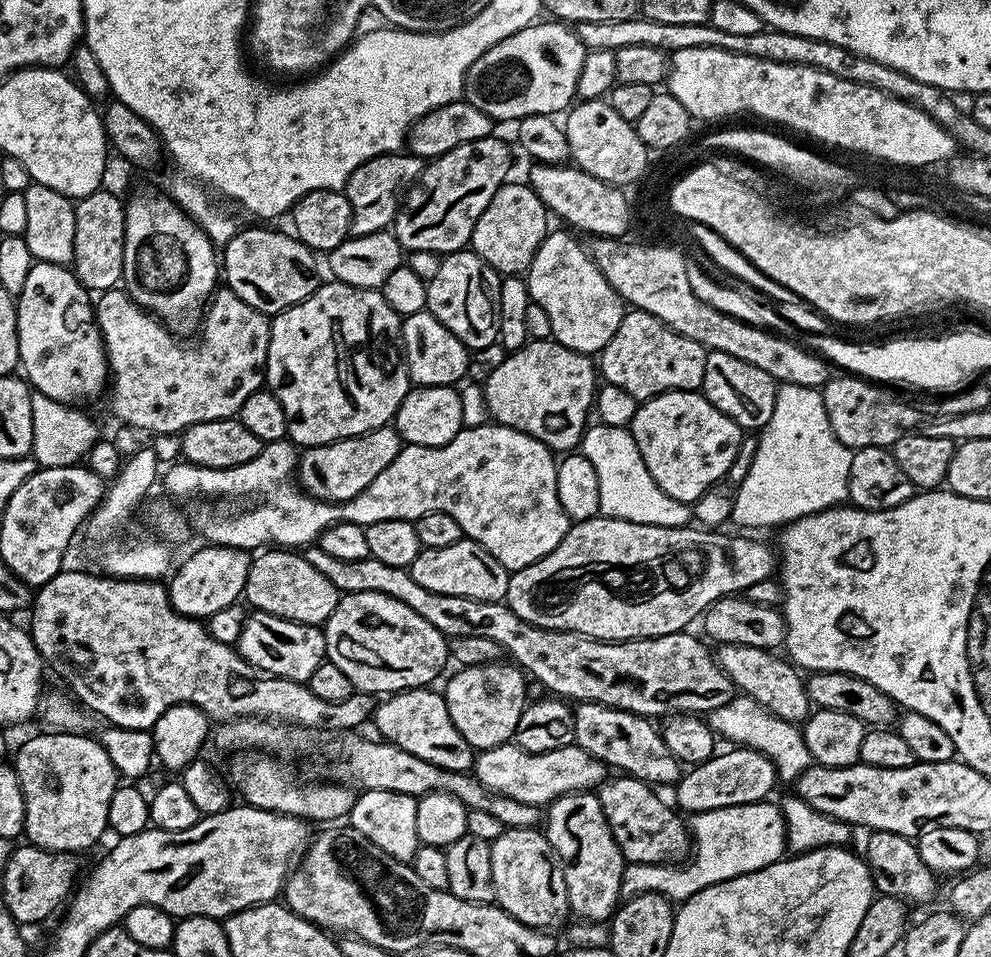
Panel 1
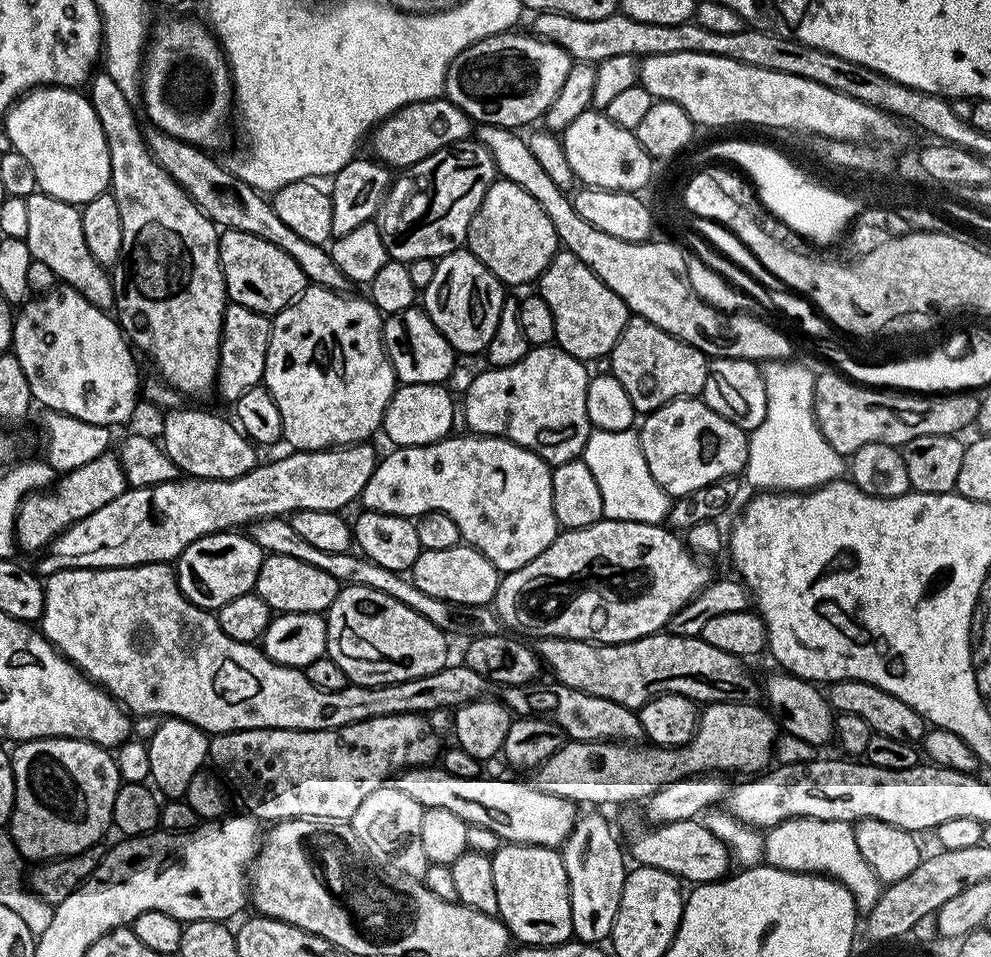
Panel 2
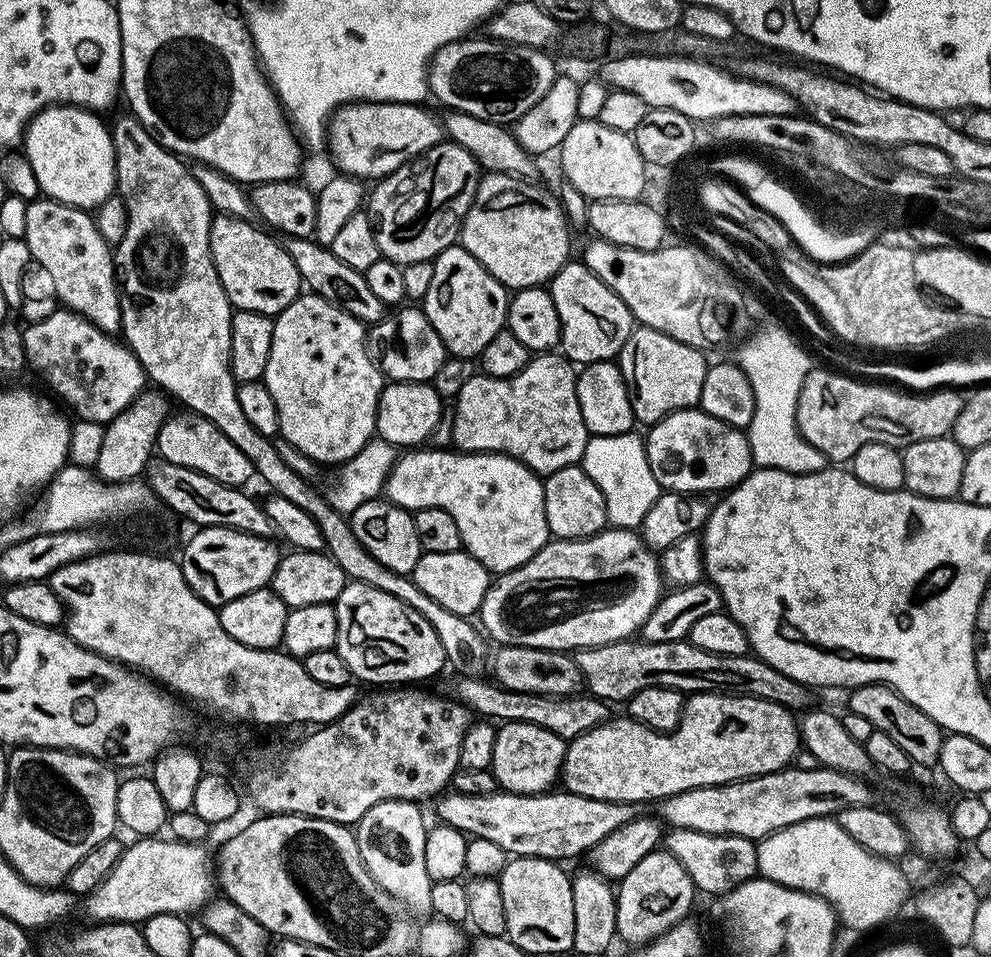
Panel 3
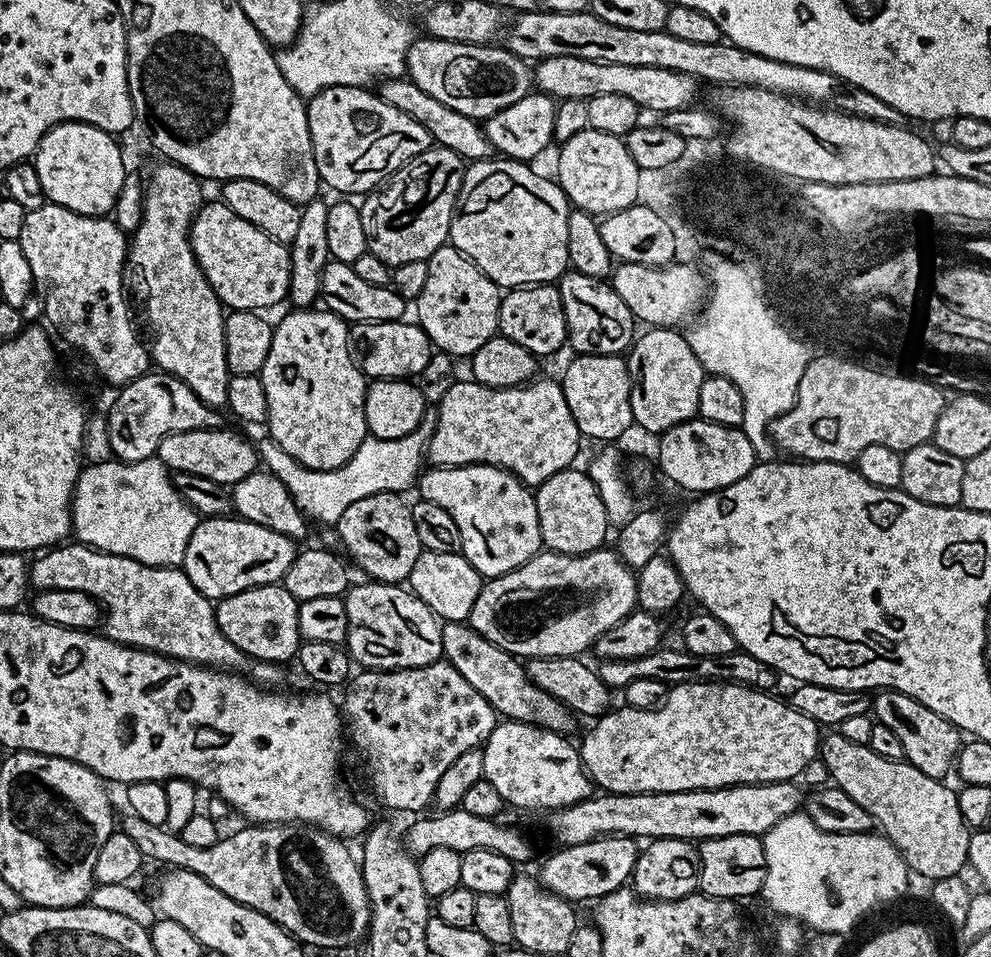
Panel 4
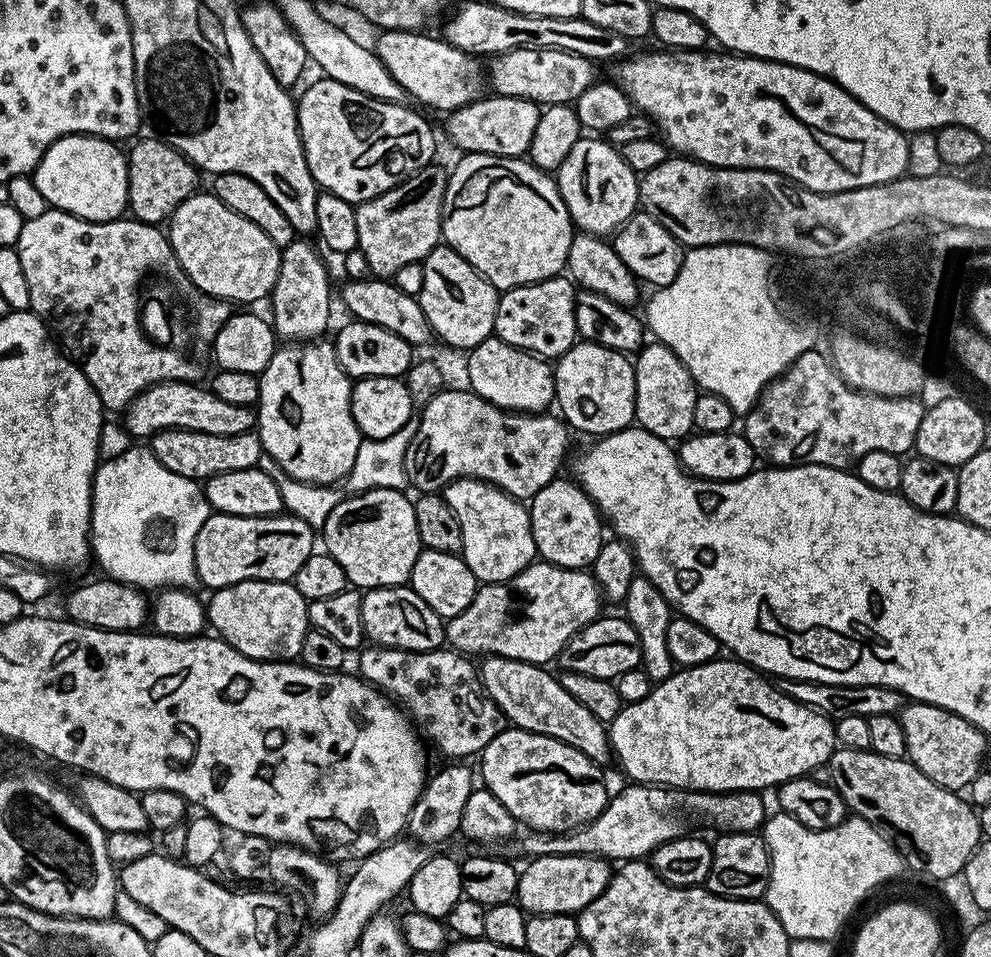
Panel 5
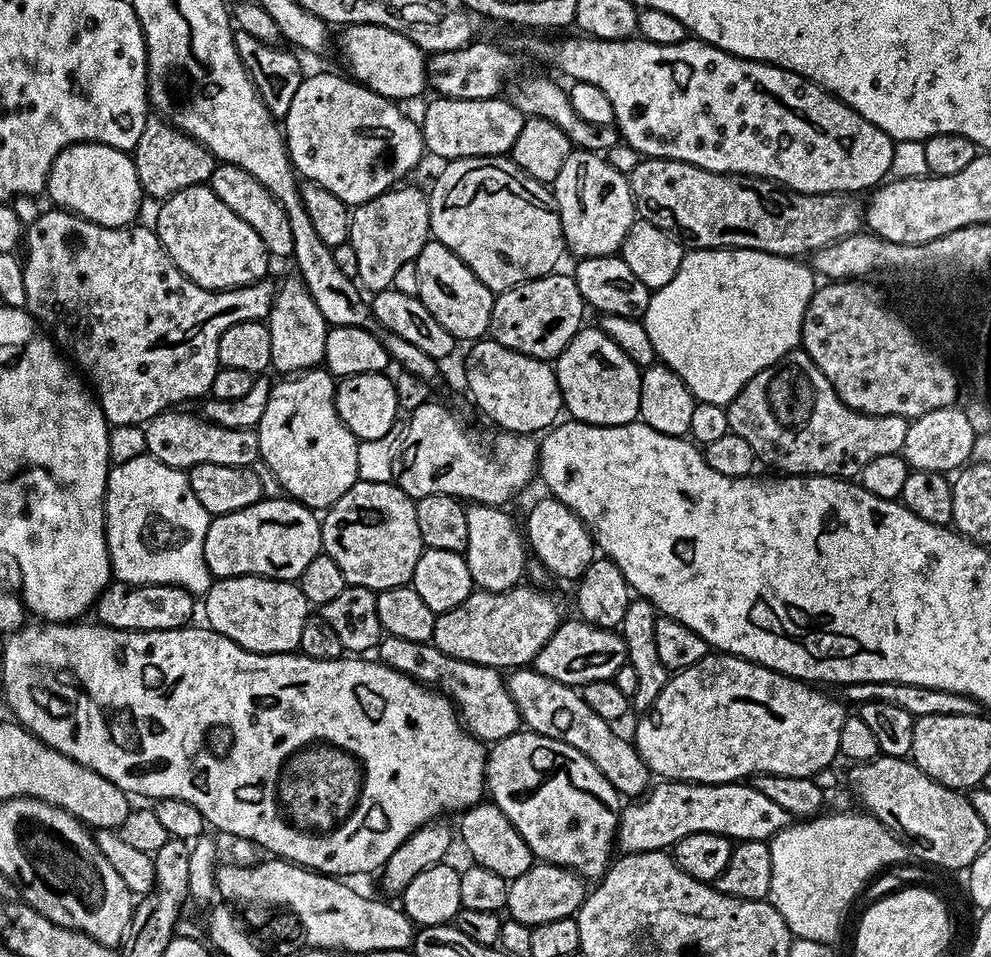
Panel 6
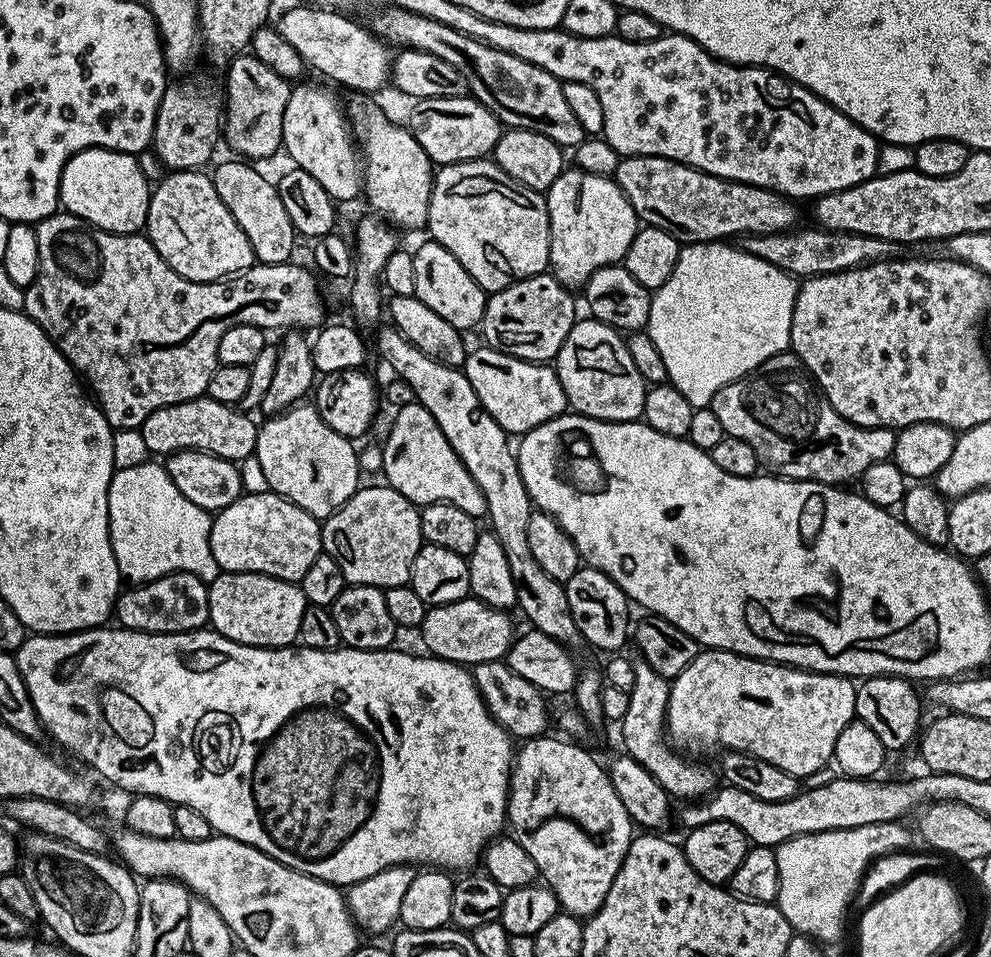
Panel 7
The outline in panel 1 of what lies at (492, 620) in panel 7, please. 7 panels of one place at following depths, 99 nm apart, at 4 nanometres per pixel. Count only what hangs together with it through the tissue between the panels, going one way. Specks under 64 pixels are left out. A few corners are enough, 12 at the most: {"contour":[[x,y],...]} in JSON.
{"contour":[[598,515],[508,577],[539,628],[685,631],[777,571],[751,535]]}

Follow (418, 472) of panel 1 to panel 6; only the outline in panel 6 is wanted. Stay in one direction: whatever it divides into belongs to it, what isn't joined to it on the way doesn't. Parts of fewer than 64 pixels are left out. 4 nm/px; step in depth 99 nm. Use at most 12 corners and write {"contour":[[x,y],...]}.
{"contour":[[468,504],[473,585],[505,592],[526,576],[526,540],[503,507]]}

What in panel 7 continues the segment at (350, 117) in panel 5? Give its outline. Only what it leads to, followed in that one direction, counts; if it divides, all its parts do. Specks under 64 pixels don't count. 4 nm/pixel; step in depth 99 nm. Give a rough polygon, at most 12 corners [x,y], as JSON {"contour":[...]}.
{"contour":[[295,85],[282,148],[337,202],[362,192],[345,109]]}

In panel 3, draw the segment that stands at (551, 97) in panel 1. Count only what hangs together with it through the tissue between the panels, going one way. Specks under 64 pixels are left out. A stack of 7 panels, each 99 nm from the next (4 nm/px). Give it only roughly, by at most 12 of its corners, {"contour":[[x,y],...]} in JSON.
{"contour":[[461,38],[428,66],[445,109],[515,125],[556,81],[547,51]]}

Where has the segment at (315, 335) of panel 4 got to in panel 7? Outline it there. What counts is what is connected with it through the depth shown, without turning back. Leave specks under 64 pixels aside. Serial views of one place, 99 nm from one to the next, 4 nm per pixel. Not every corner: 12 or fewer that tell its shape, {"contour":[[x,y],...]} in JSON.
{"contour":[[315,403],[265,419],[269,489],[325,521],[361,487],[358,448]]}

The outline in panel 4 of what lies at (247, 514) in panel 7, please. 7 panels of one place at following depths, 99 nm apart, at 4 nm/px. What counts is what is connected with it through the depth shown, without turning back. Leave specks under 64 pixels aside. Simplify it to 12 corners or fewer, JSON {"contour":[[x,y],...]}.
{"contour":[[201,519],[182,567],[207,600],[281,583],[297,541]]}

